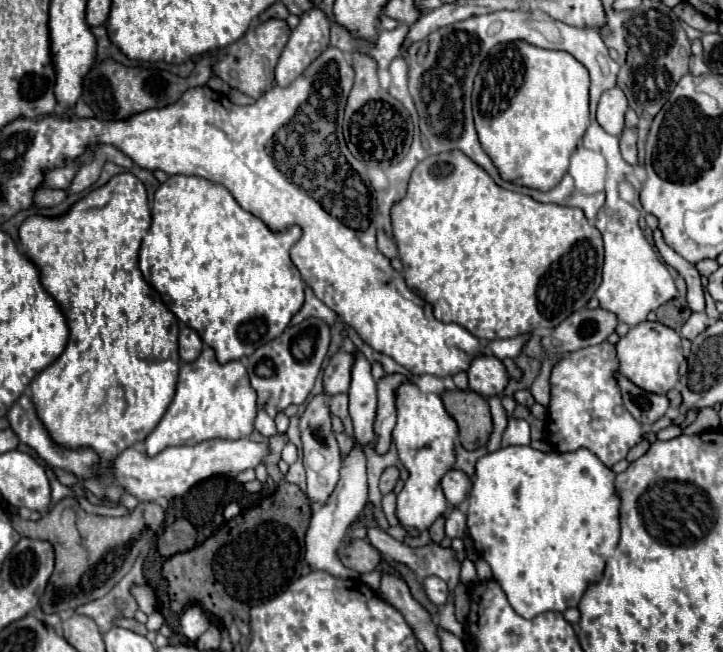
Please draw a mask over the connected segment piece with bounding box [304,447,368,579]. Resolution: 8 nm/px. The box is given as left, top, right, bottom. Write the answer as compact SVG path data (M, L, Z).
M352 447L348 457L342 461L342 479L338 481L338 491L334 491L334 499L326 503L326 507L316 507L310 519L306 537L304 537L304 559L312 571L326 571L334 577L342 579L358 579L356 571L350 571L340 561L340 545L350 527L350 523L364 511L368 501L368 483L366 483L366 459L358 447Z

